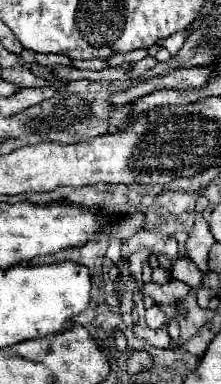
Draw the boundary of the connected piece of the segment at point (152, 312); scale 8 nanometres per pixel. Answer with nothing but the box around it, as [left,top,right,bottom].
[146,306,166,330]

